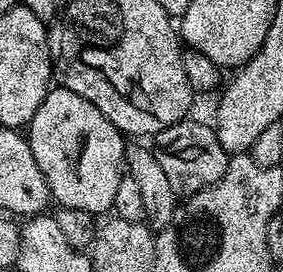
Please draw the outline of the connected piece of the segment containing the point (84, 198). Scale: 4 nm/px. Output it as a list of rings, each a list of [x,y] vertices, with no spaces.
[[[60,84],[55,85],[46,91],[40,108],[36,108],[36,116],[32,116],[28,141],[32,156],[50,189],[51,199],[59,207],[79,209],[95,216],[105,215],[113,207],[116,188],[124,176],[124,135],[106,119],[100,108],[96,108],[96,104],[84,100],[84,96],[76,96],[76,92],[65,90]]]

